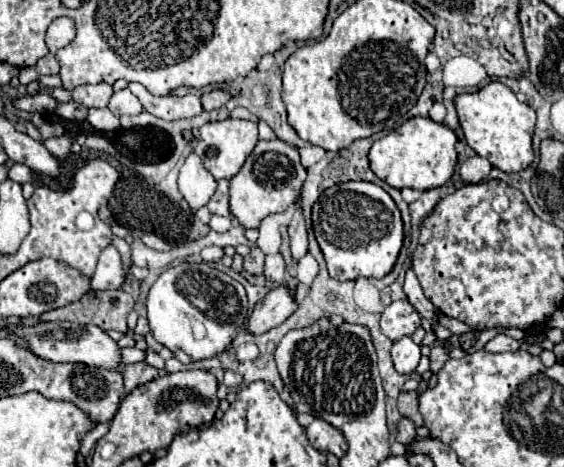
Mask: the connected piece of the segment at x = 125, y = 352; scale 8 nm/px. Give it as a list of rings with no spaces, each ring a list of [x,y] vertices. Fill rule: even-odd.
[[[122,348],[120,350],[120,358],[122,358],[122,364],[132,364],[132,362],[142,362],[146,356],[146,352],[138,350],[138,348]]]

